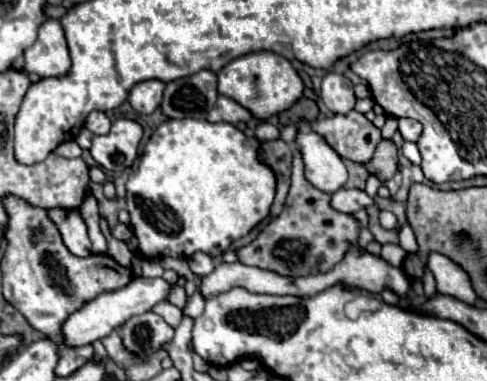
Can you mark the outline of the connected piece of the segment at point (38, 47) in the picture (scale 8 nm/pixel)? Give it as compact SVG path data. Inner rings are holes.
M48 19L40 27L38 39L24 51L24 59L24 69L40 77L58 77L70 73L70 51L66 47L60 21Z

